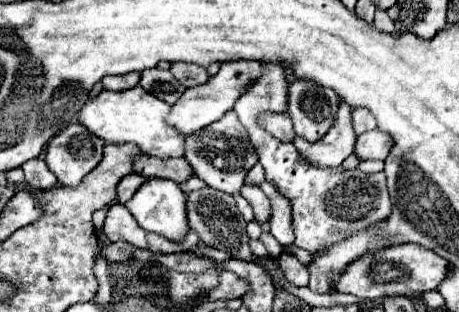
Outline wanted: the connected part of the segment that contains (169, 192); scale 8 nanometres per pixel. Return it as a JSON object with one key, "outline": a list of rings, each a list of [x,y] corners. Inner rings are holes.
{"outline":[[[163,178],[147,180],[137,188],[133,198],[125,206],[135,216],[137,224],[147,232],[155,232],[179,242],[189,230],[187,212],[185,212],[185,194],[179,190],[179,184],[175,184],[173,180],[163,180]]]}

